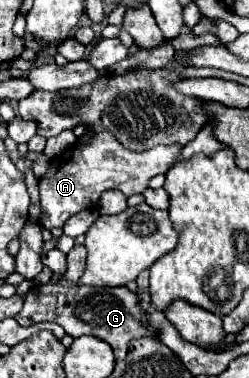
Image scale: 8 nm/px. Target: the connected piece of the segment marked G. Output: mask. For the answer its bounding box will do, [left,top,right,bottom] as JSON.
[16,278,156,360]

